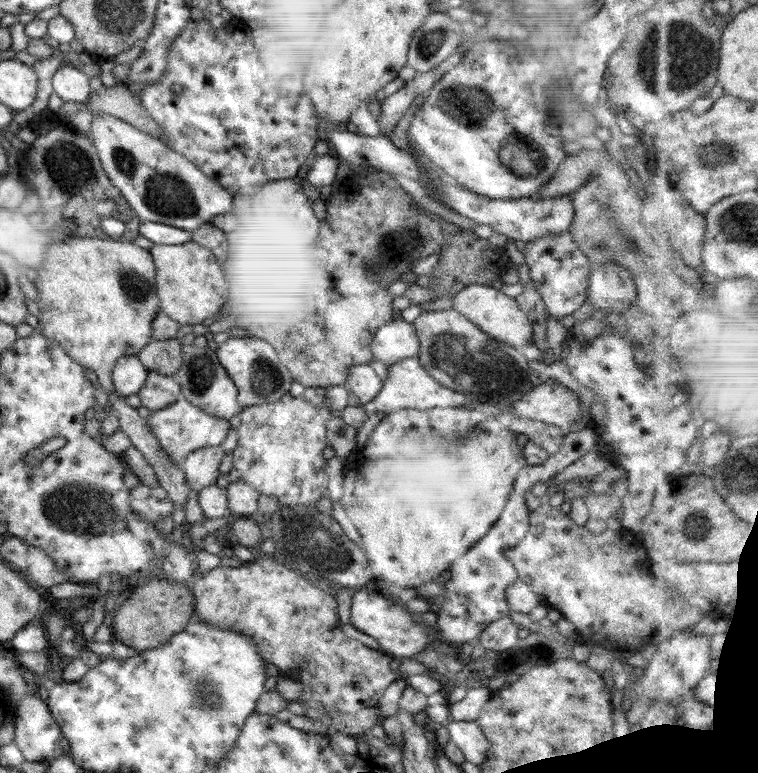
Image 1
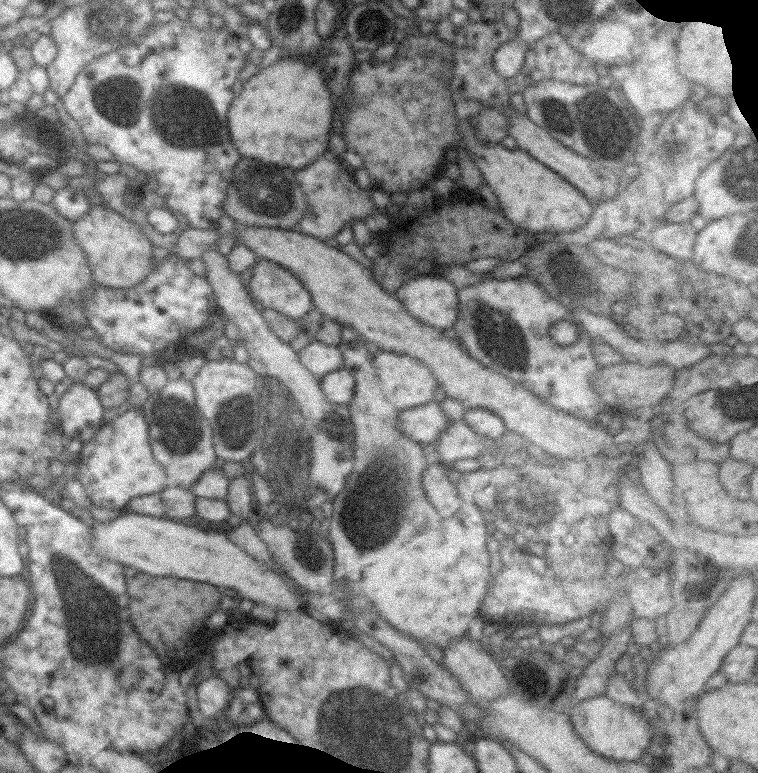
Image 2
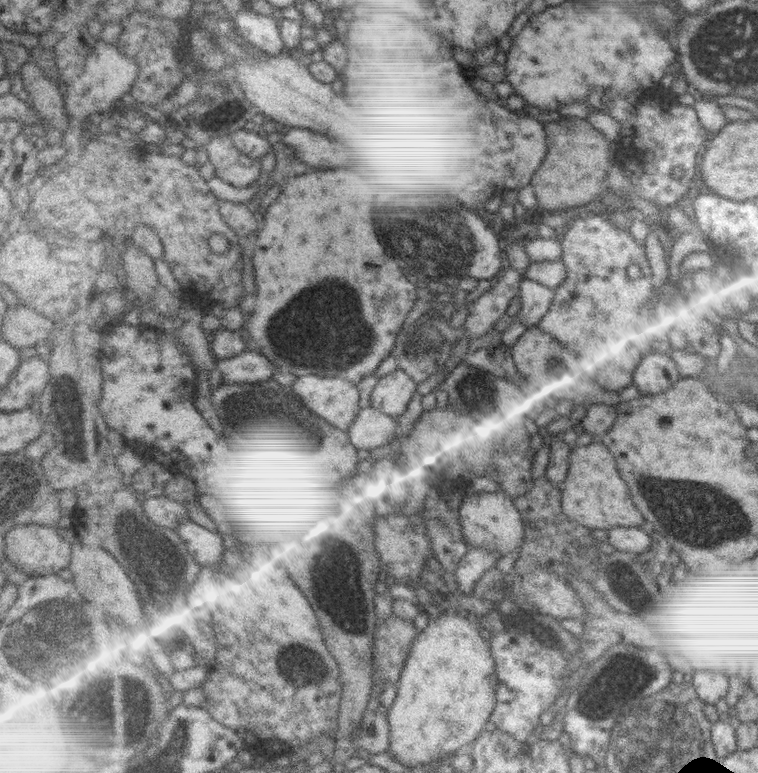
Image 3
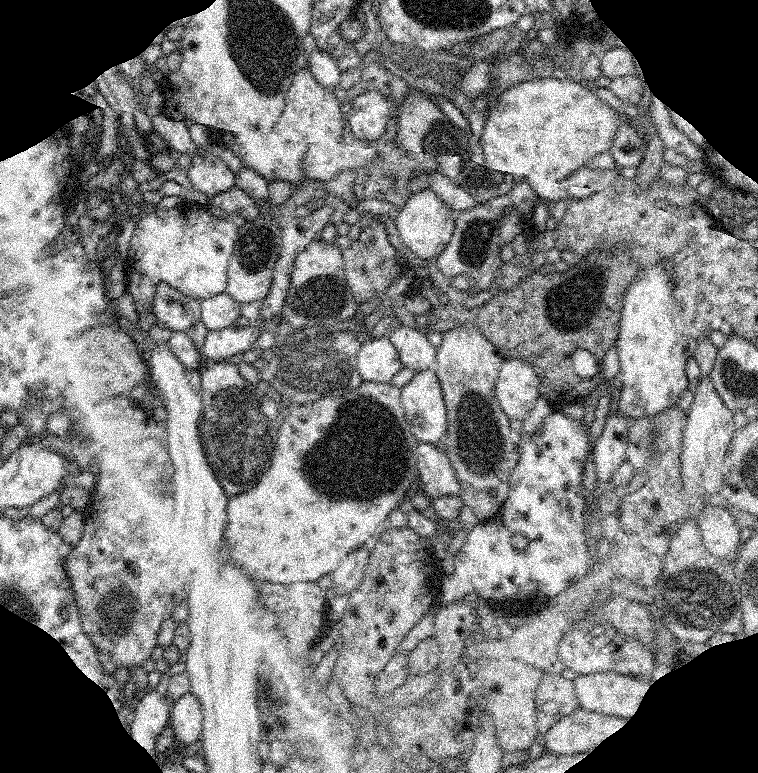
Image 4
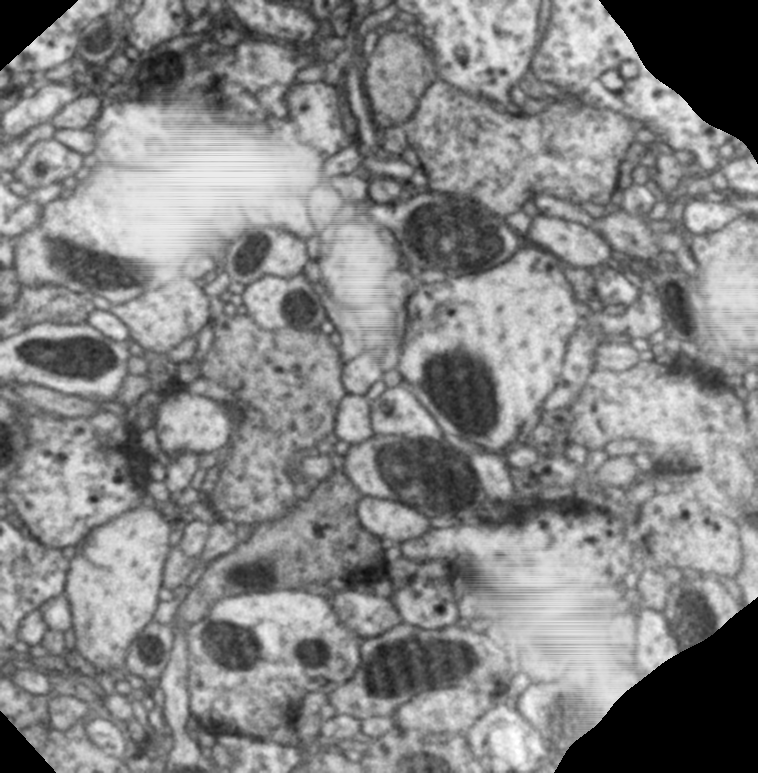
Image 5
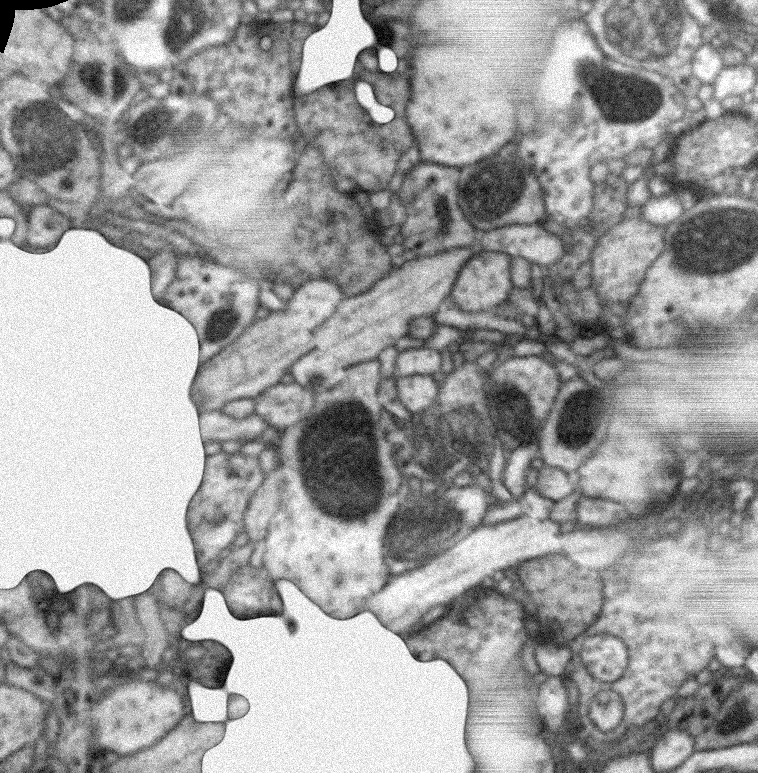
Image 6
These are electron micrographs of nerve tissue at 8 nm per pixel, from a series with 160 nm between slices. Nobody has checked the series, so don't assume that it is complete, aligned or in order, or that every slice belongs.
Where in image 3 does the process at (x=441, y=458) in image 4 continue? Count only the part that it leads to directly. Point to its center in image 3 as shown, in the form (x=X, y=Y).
(x=250, y=366)

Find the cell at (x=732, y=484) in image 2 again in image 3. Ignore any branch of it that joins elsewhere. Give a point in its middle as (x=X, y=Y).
(x=22, y=326)

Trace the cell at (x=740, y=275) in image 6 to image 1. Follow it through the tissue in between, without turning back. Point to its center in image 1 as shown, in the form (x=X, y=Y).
(x=96, y=299)

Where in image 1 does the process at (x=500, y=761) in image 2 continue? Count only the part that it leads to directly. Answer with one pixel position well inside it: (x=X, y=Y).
(x=466, y=735)

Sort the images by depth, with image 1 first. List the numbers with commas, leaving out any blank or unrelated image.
1, 5, 3, 4, 6, 2

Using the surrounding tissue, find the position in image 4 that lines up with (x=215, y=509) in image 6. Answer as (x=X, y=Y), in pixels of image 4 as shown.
(x=390, y=580)

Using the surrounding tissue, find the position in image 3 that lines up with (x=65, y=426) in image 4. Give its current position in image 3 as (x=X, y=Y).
(x=564, y=110)

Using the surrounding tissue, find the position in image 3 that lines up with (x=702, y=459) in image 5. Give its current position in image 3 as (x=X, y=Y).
(x=91, y=210)

